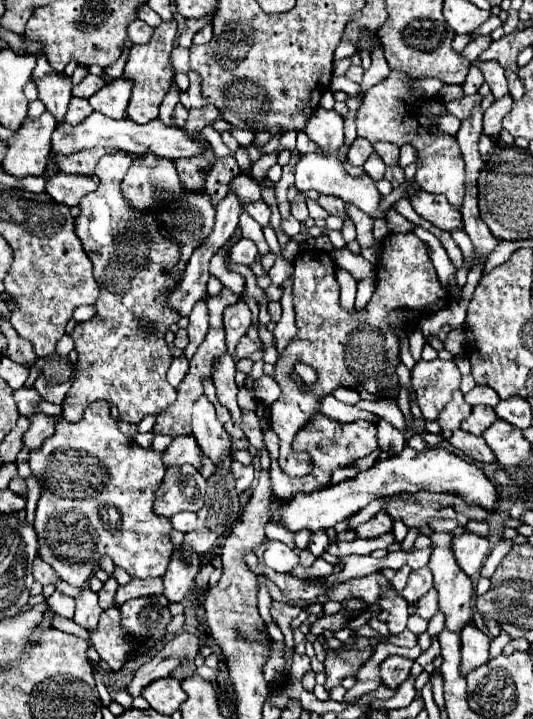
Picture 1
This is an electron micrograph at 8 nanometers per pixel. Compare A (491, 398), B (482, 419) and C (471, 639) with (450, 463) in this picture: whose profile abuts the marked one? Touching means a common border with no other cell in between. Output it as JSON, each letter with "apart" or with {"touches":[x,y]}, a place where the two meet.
{"A":"apart","B":"apart","C":"apart"}

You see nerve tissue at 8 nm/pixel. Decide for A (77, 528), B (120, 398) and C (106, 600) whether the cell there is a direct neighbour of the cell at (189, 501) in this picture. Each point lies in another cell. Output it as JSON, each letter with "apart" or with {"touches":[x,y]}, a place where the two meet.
{"A":{"touches":[155,497]},"B":"apart","C":"apart"}

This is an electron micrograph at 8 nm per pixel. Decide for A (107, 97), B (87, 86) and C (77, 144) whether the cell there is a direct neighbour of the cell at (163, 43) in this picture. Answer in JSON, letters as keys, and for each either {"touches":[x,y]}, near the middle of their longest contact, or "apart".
{"A":{"touches":[129,94]},"B":"apart","C":{"touches":[139,122]}}

